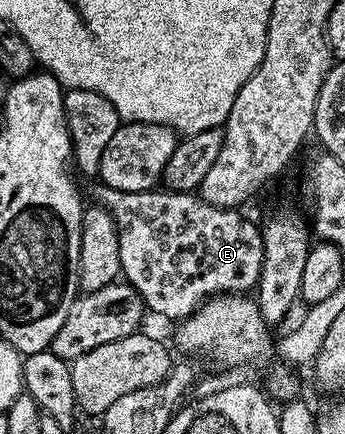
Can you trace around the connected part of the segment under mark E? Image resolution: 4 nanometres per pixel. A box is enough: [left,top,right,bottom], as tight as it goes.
[91,185,264,321]

